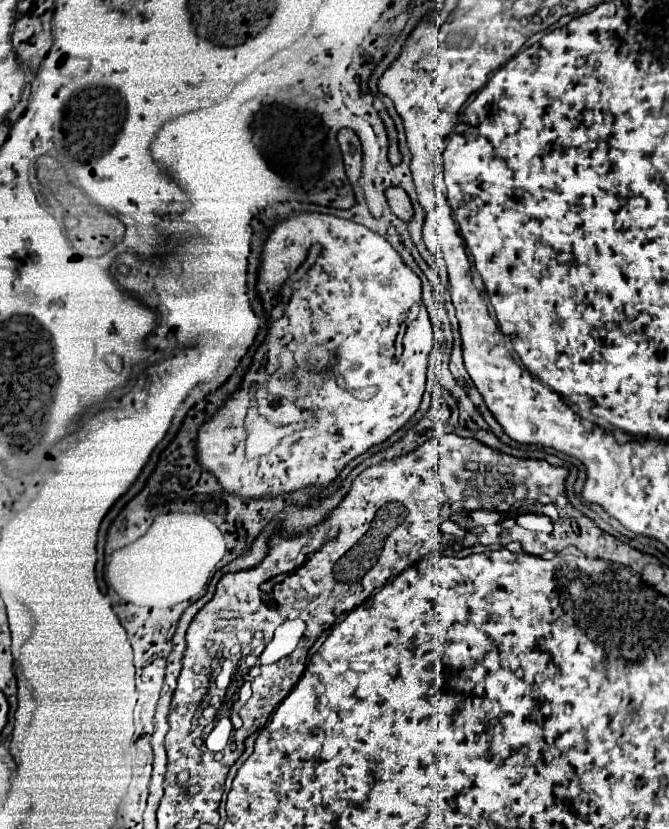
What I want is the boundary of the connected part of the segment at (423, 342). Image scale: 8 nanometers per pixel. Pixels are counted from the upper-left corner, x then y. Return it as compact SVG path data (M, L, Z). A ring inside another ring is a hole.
M306 212L306 214L294 214L288 220L280 222L272 232L270 238L264 244L264 252L262 252L262 266L260 266L260 276L258 276L258 292L260 298L266 302L264 310L268 314L268 338L266 342L258 348L258 352L254 354L254 362L250 368L250 374L244 378L240 392L236 392L218 412L214 418L210 418L198 432L198 460L202 462L204 468L208 468L218 482L222 484L222 488L230 494L240 494L246 498L262 498L262 496L276 496L276 494L288 494L294 490L302 490L306 486L326 486L330 484L338 472L350 462L354 460L358 454L366 452L370 446L376 446L380 442L384 442L388 436L392 436L396 430L400 430L418 410L422 394L424 394L424 384L426 384L426 364L428 364L428 354L434 348L434 334L432 334L432 322L428 316L426 306L422 304L422 286L420 286L420 278L402 262L400 254L376 232L366 230L366 226L354 224L352 220L344 220L344 218L336 218L330 214L316 214L316 212ZM284 350L290 350L294 354L294 360L298 362L298 370L300 370L300 398L295 402L284 401L280 396L272 395L266 386L272 374L276 374L280 370L280 362L278 362L278 354L282 354ZM256 400L258 404L258 414L266 416L270 422L286 421L290 424L304 424L304 428L292 432L290 436L284 436L280 440L280 444L266 456L258 456L258 458L248 458L246 456L246 426L244 426L244 418L246 418L246 410L250 406L250 402Z

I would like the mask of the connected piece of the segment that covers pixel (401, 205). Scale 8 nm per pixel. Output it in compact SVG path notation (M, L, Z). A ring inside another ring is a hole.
M388 188L386 190L386 198L390 204L390 210L404 222L408 222L414 216L414 208L410 204L408 194L402 188Z

